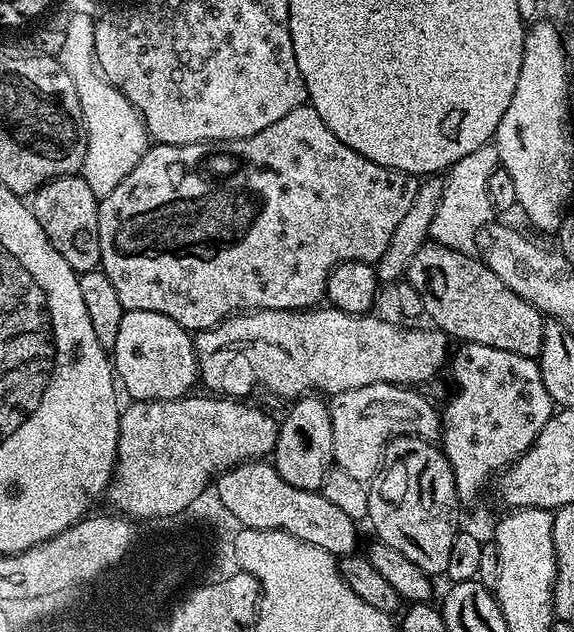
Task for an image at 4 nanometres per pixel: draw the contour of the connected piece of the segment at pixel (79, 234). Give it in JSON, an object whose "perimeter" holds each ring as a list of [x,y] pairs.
{"perimeter":[[[80,174],[56,176],[31,197],[33,217],[37,219],[39,226],[43,226],[43,234],[47,234],[51,246],[55,246],[59,254],[63,254],[67,266],[71,266],[78,274],[92,272],[101,263],[98,203],[98,196]]]}

